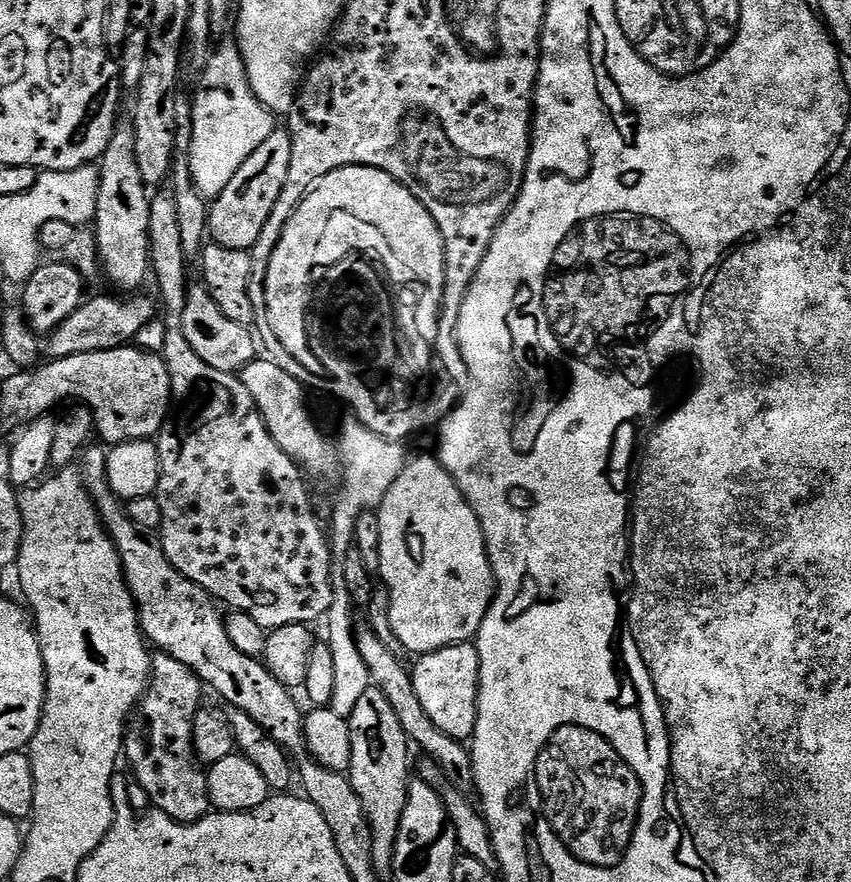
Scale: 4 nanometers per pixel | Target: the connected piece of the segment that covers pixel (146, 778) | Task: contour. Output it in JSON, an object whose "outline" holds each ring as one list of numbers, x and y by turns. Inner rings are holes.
{"outline":[[165,654,157,655,152,662,147,689,124,729,122,756,125,761,128,759,136,775,135,783,140,784,159,811,177,824,192,824,210,811,207,775,191,759,187,760,192,723,202,708,200,690,199,677,182,662]]}

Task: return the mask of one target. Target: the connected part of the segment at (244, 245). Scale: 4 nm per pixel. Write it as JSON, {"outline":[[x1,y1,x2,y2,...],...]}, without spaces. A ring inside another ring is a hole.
{"outline":[[277,130,238,166,234,178,220,191,219,196,211,201,210,211,208,214,208,232,215,243,220,244,223,248,233,248,234,250,251,250,258,242,270,214,274,210,274,202,278,202,278,194,288,181,288,171,290,170,290,154,292,153,292,139,287,130]]}

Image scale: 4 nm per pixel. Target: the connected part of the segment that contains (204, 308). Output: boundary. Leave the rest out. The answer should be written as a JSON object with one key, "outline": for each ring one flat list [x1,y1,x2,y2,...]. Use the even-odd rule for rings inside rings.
{"outline":[[194,286,187,289,185,309,182,311,182,334,186,342,190,342,190,350,206,362,206,366,214,366,219,372,239,373,249,362,257,359,258,340,255,335,248,333,245,325,234,322,222,314,222,310,214,302,214,298,203,286]]}

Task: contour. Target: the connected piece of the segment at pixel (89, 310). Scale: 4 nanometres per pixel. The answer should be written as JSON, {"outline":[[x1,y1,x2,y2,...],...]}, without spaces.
{"outline":[[96,296,85,299,80,309,66,322,59,324,47,337,46,352,53,360,66,358,70,354,86,354,98,350,123,348,135,341,138,330,146,326,157,315,158,308,148,296,136,296,133,300,115,300,112,296]]}

